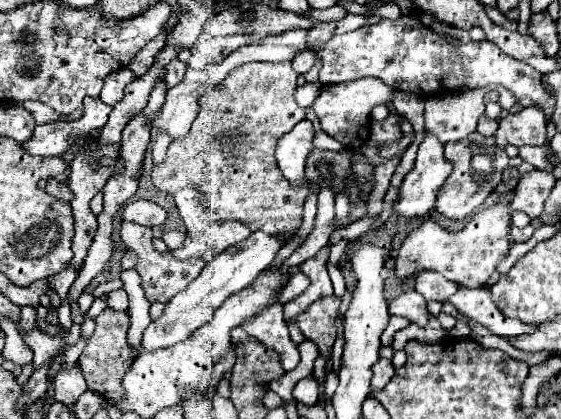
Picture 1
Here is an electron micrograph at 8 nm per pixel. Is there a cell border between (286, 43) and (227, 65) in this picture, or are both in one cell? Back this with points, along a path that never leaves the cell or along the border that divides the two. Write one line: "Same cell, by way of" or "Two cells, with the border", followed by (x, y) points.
Same cell, by way of (268, 45)

